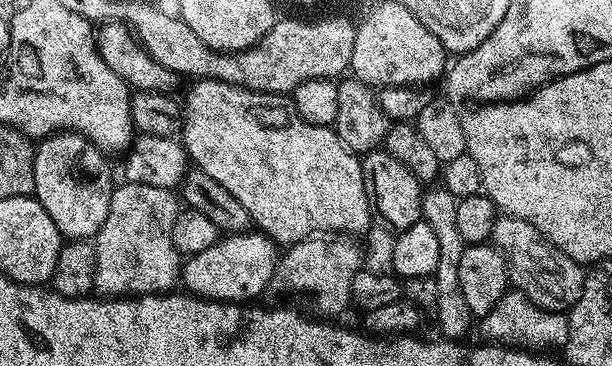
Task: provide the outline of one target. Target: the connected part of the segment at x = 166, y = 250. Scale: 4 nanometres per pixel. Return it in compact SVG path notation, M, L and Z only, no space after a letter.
M129 183L115 188L108 219L104 219L98 236L93 238L96 251L94 287L103 298L169 293L179 284L183 262L172 243L172 225L179 212L180 201L175 190Z

